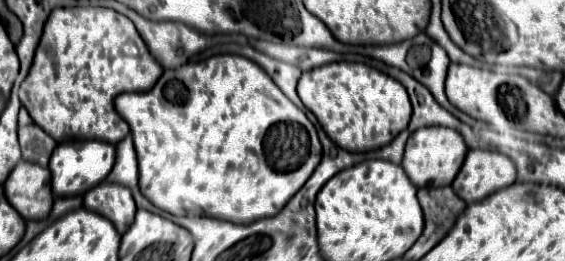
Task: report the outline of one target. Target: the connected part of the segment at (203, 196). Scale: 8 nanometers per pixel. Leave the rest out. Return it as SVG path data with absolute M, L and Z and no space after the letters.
M225 54L225 56L213 56L207 62L191 62L185 66L179 66L175 70L165 70L163 76L157 80L157 84L147 92L125 92L115 98L115 108L119 116L129 124L137 162L139 162L139 188L143 196L155 204L159 210L165 210L173 216L213 216L223 218L229 222L239 224L251 224L253 220L261 220L267 216L275 216L293 196L295 192L307 182L307 178L313 174L317 164L321 162L321 142L317 138L315 126L309 122L309 118L277 88L277 84L265 74L261 66L251 62L249 58Z

